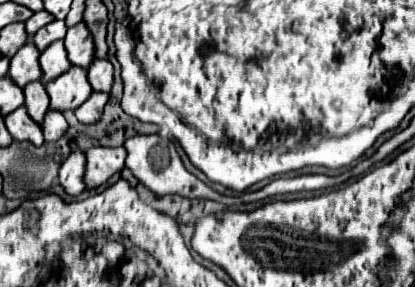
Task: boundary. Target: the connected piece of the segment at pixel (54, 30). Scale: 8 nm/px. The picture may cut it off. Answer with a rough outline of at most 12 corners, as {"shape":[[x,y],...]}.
{"shape":[[55,20],[33,36],[37,48],[65,38],[65,20]]}

